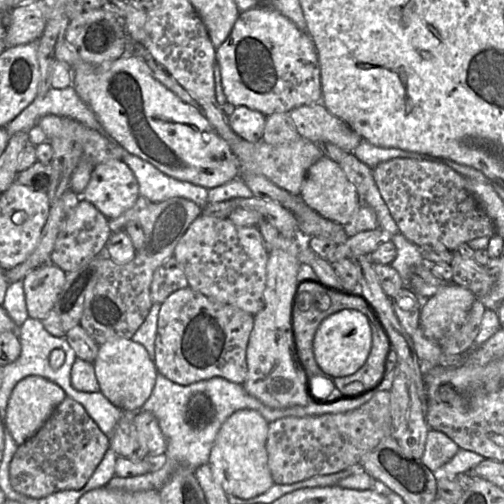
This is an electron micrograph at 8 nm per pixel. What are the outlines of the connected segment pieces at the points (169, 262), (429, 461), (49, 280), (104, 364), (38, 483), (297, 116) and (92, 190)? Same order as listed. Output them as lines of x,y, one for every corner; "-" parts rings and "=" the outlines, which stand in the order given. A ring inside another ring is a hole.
170,257
154,272
150,286
151,301
162,303
170,294
187,286
183,269
174,257
=
431,429
421,460
432,472
438,472
459,449
460,447
446,434
=
53,263
29,272
23,279
28,315
43,320
53,309
65,284
67,273
=
117,338
99,345
93,366
100,392
123,411
139,410
142,407
151,395
158,375
145,347
126,338
=
67,396
38,432
17,447
9,468
11,486
16,492
34,499
64,490
80,490
86,485
109,447
109,438
85,408
=
322,102
300,106
289,113
299,136
316,144
332,143
352,152
362,141
356,131
330,113
=
120,159
97,165
81,197
92,203
106,218
114,219
130,209
139,197
139,185
132,170

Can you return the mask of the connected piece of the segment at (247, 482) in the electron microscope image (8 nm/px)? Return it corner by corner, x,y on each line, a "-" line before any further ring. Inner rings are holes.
252,409
237,410
222,424
213,443
208,466
213,479
226,495
251,499
274,485
266,451
268,424
259,412

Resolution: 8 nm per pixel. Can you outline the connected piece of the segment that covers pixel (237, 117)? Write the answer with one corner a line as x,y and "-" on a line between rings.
238,106
228,117
228,124
233,132
248,142
262,139
266,116
259,111

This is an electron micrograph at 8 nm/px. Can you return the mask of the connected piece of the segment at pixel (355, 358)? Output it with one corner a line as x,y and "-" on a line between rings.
352,309
340,310
325,318
313,340
314,357
323,372
332,377
346,377
357,372
366,362
372,345
368,318

